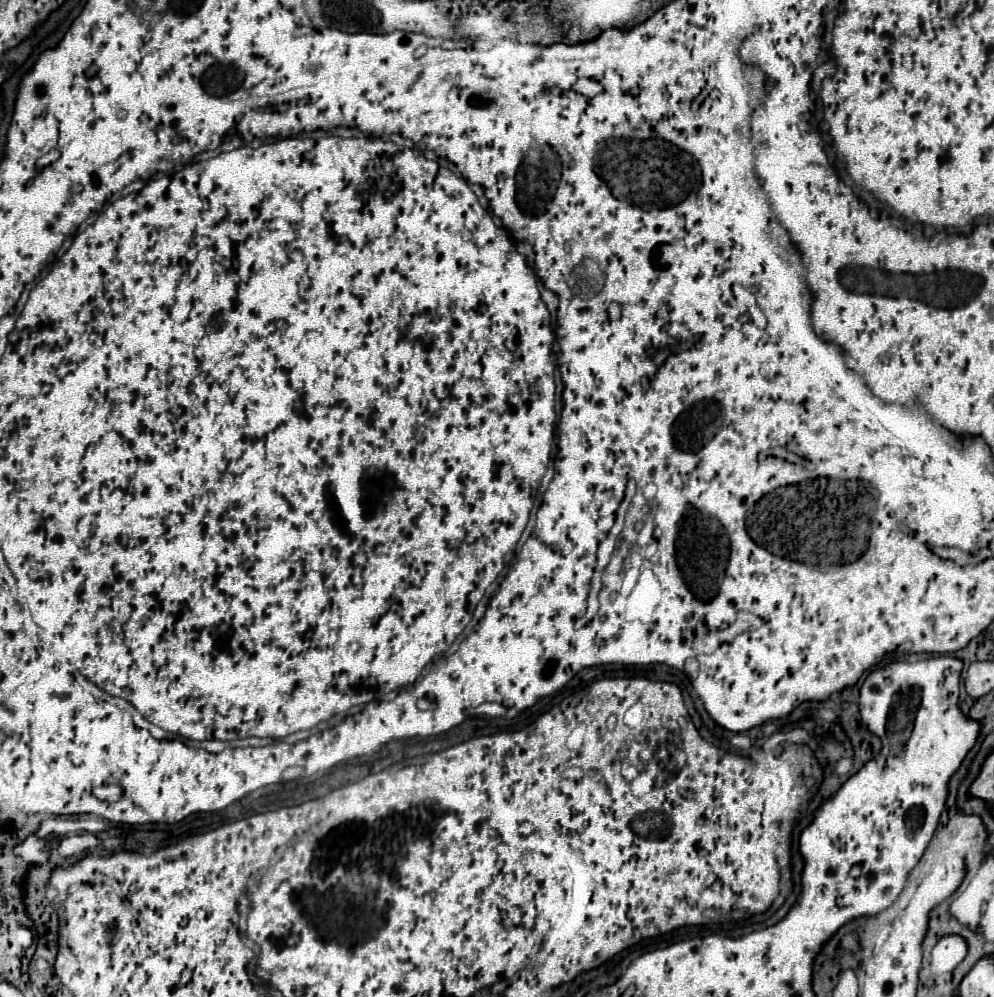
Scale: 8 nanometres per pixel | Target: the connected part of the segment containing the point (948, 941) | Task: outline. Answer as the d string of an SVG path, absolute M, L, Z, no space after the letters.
M947 935L933 947L931 969L937 971L937 973L951 971L963 961L965 953L967 953L965 941L961 937L957 937L957 935Z

